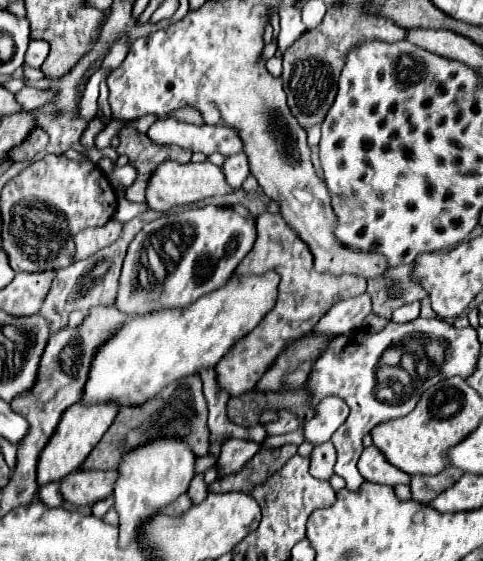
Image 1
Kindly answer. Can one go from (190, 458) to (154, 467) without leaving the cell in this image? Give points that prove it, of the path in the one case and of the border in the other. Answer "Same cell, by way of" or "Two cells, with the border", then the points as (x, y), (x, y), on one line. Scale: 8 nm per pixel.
Same cell, by way of (174, 468)

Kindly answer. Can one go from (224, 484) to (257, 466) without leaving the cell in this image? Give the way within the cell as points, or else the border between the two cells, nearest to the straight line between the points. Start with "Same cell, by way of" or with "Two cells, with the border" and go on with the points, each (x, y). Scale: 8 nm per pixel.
Same cell, by way of (240, 479)

